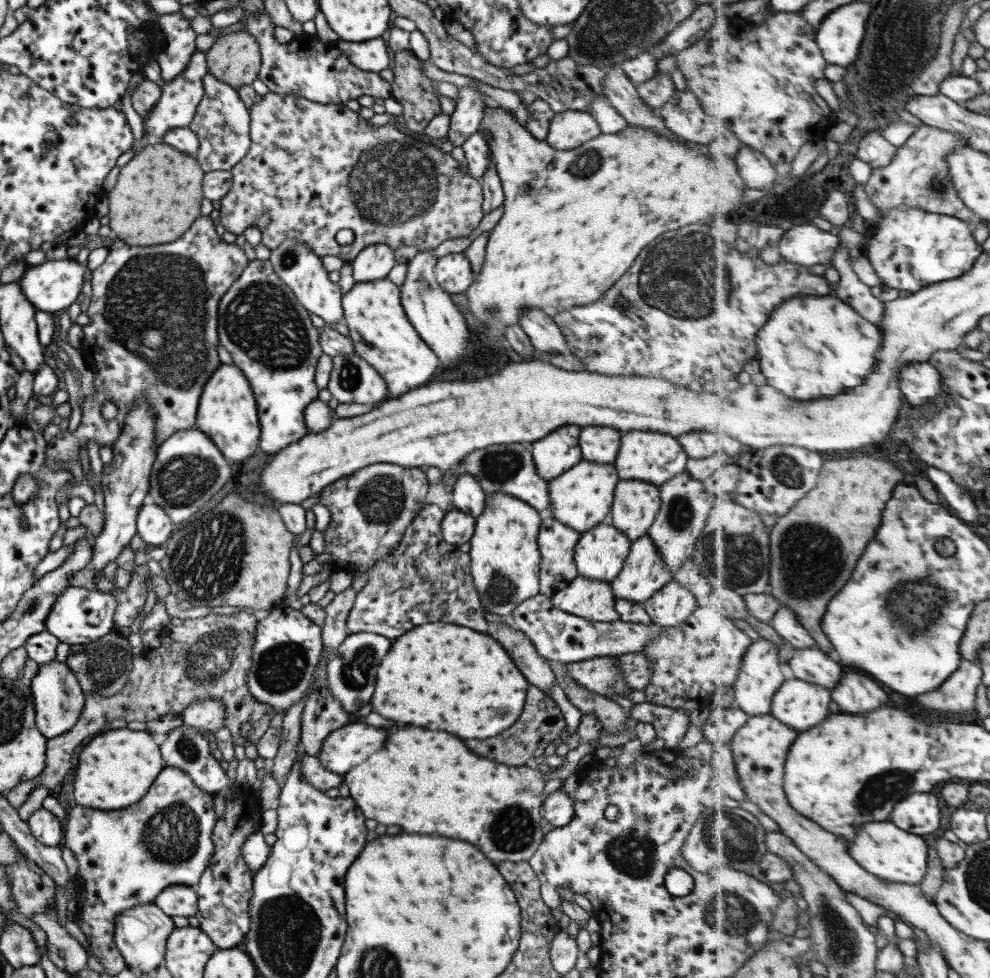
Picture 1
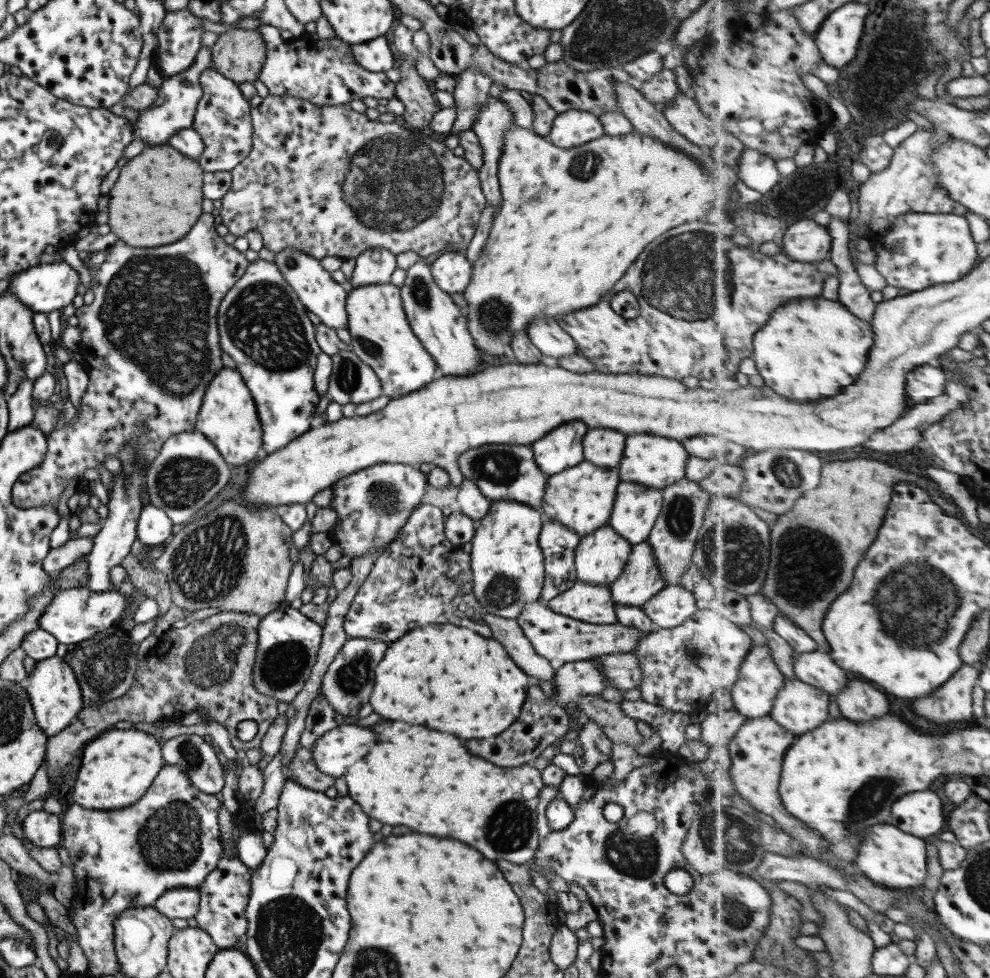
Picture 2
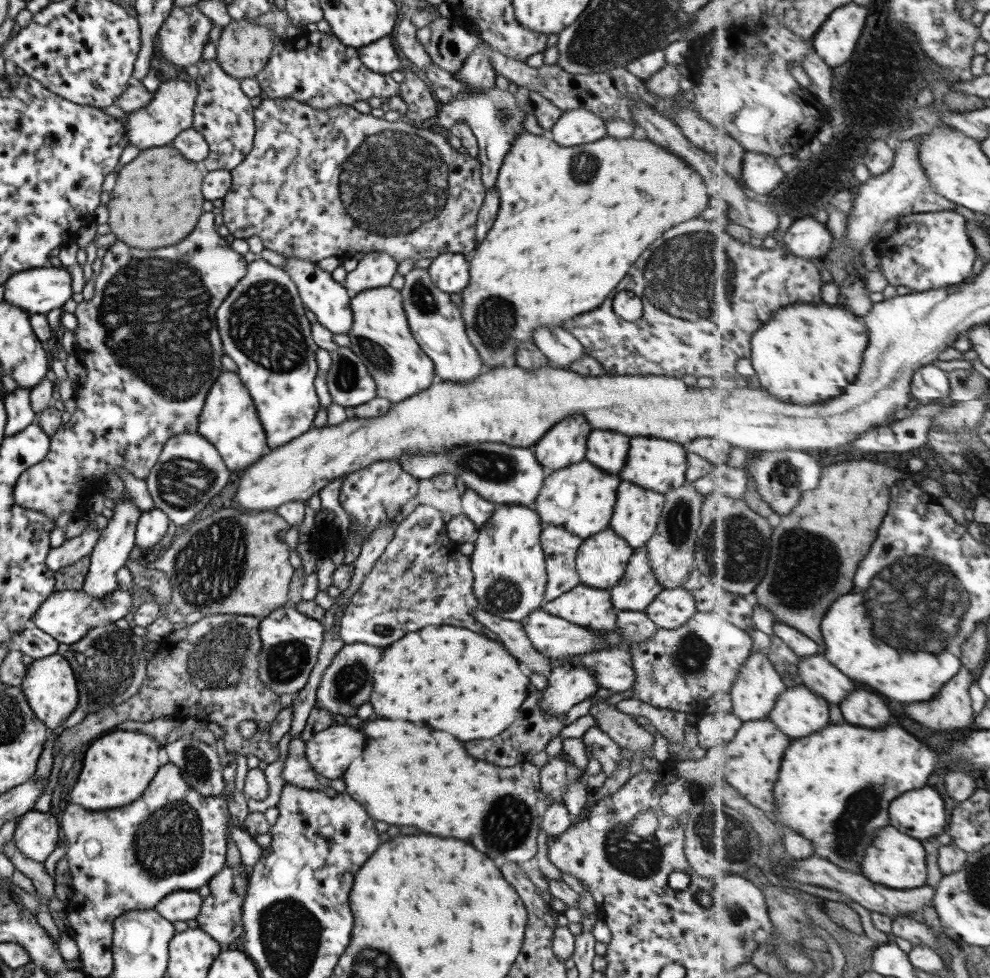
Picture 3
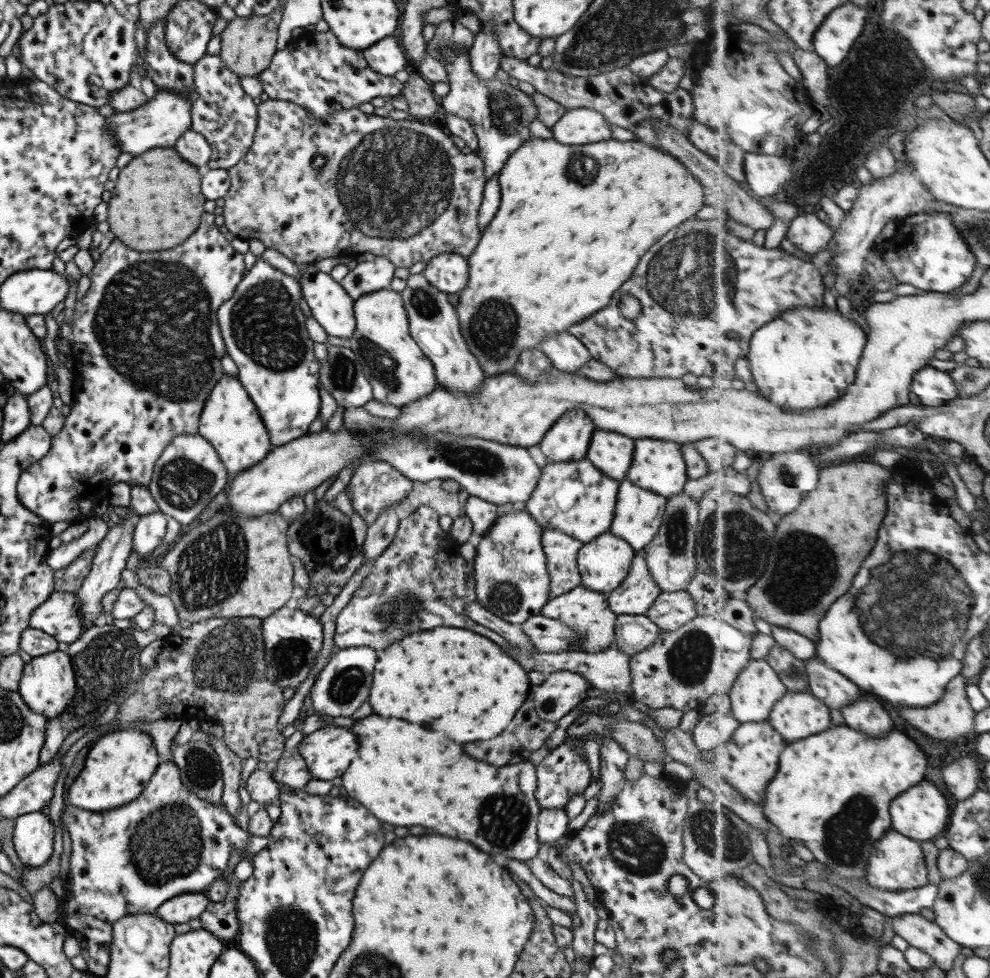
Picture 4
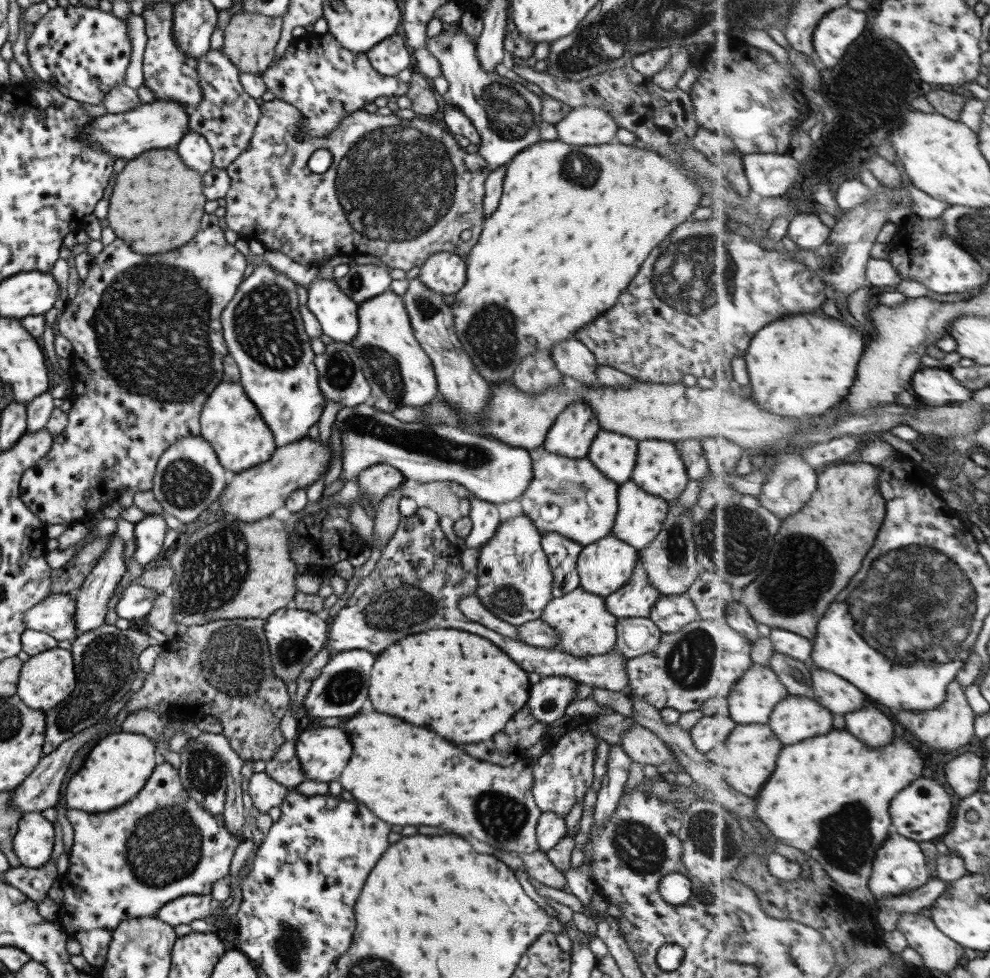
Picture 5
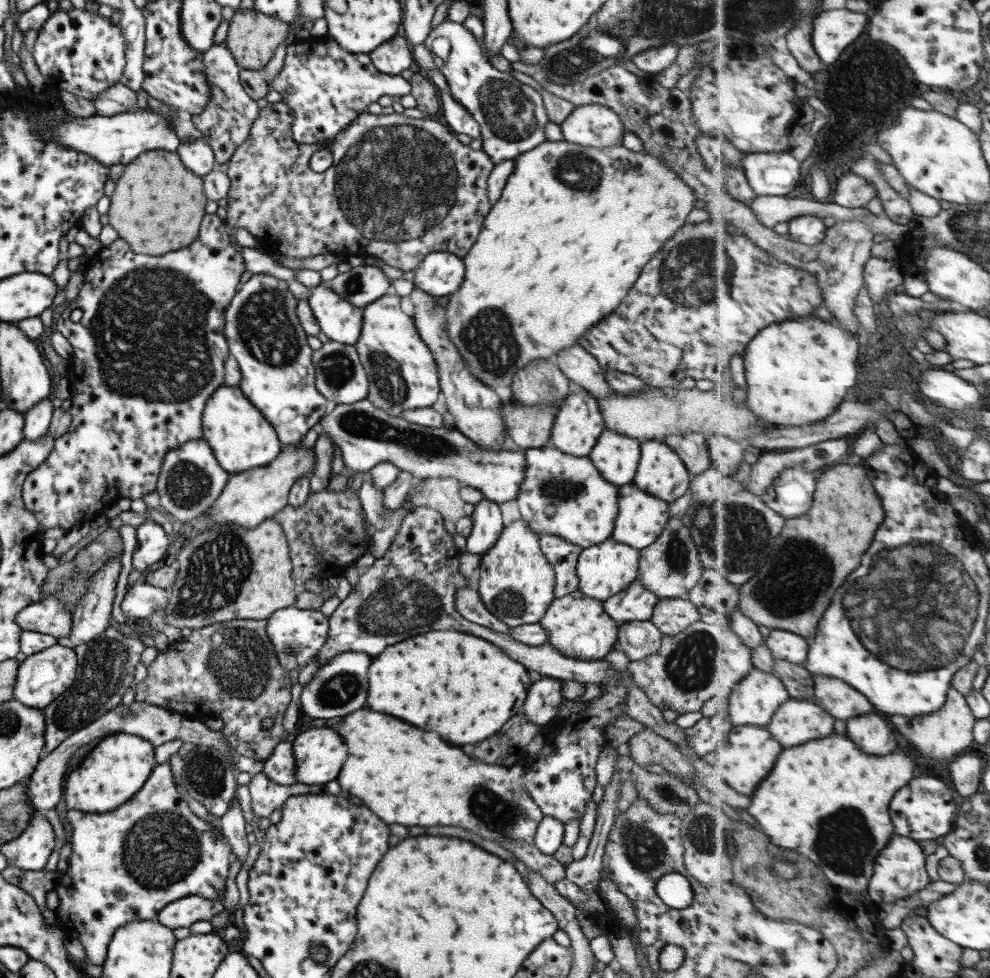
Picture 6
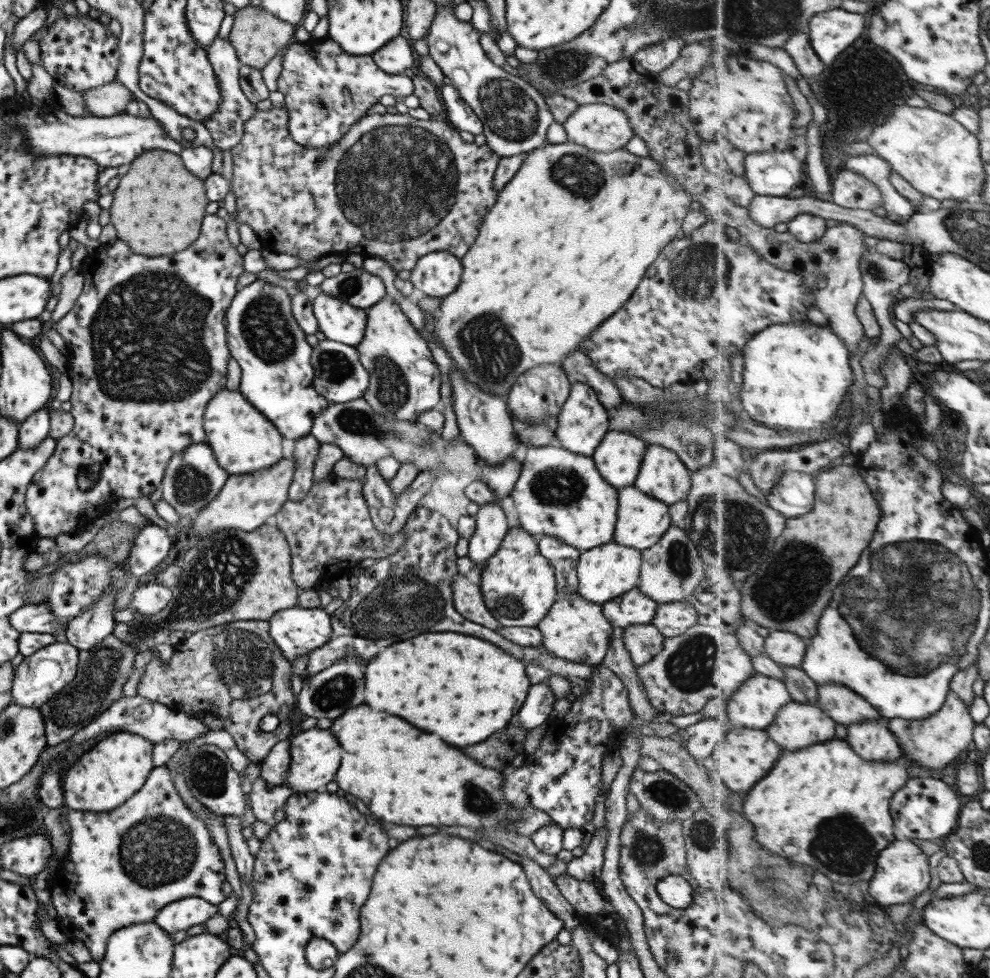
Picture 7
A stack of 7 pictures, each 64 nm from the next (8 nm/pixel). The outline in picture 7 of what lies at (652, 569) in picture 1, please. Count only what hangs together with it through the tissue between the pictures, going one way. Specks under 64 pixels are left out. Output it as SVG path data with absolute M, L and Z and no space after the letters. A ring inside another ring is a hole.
M637 586L601 605L603 616L618 632L632 624L649 624L655 616L656 602L642 594Z

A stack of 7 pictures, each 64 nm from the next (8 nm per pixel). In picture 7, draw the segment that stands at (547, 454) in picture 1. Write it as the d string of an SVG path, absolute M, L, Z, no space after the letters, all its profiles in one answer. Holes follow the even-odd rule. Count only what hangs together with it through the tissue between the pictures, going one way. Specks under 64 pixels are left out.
M575 381L575 384L571 384L569 395L556 416L556 426L552 430L555 443L569 452L591 457L595 447L608 431L608 422L607 410L598 402L593 390L582 382Z

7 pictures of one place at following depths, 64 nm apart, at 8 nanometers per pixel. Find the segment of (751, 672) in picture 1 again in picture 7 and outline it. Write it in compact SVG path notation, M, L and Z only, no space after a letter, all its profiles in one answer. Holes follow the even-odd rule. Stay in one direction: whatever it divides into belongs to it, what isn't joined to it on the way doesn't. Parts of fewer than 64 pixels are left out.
M756 672L729 698L731 726L765 730L791 701L793 696L785 682Z

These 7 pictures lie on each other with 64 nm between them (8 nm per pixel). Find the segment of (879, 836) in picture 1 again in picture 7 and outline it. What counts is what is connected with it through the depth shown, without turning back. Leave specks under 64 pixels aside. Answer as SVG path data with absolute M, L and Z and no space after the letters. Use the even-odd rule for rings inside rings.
M895 840L881 853L878 858L878 871L871 882L870 892L879 904L889 906L891 904L905 904L913 902L919 894L931 886L931 874L933 869L929 866L929 855L911 840Z

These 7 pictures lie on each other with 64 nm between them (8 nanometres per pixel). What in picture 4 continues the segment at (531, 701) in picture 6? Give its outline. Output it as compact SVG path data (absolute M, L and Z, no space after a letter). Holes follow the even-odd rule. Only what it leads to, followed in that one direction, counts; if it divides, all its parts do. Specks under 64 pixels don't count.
M568 670L549 673L540 685L531 686L529 698L536 715L547 722L555 722L580 704L592 688L581 675Z

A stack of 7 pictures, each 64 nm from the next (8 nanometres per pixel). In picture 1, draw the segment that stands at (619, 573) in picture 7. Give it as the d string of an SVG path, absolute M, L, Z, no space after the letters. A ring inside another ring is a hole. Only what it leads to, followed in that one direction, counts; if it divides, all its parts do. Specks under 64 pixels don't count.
M608 521L580 533L573 547L573 562L584 579L611 582L628 555L630 540Z

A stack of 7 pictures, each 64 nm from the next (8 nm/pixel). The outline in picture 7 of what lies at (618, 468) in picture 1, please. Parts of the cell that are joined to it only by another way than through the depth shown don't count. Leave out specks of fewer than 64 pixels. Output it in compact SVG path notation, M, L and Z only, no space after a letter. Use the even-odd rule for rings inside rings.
M646 444L643 460L633 485L639 492L669 506L679 499L685 500L687 491L690 489L690 472L673 451L659 445Z

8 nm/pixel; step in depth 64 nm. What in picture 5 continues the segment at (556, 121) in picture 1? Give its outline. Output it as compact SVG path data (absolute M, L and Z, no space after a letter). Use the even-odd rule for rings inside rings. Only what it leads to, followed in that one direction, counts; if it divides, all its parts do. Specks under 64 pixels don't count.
M585 105L572 108L554 126L556 139L573 146L611 143L617 132L617 125L604 110Z

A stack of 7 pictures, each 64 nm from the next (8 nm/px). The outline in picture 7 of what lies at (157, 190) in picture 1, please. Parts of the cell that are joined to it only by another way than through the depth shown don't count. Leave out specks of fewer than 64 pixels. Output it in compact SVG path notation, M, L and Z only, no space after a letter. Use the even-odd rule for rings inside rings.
M166 150L142 152L130 164L109 208L109 222L117 230L117 238L143 256L163 256L187 248L197 238L199 222L205 216L208 200L203 196L203 182L183 168L178 154Z

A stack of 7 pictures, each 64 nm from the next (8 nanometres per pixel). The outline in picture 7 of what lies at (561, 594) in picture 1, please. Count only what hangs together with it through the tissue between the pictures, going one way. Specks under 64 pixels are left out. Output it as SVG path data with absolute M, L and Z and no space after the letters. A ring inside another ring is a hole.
M577 592L569 593L565 600L556 600L546 615L537 623L543 645L550 655L577 664L601 665L612 635L616 631L603 616L599 604L591 604L580 598Z

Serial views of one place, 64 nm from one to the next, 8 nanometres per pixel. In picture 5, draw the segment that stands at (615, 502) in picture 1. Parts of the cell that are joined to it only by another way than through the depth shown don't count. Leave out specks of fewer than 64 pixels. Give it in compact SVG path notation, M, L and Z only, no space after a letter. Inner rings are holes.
M630 480L618 485L616 492L616 518L613 521L610 534L637 550L646 547L660 531L665 518L668 503L665 499L641 490Z

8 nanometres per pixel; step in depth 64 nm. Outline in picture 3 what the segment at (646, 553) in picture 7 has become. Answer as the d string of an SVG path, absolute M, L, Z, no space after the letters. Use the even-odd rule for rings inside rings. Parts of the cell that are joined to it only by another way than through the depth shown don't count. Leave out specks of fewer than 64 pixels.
M687 482L664 494L664 503L653 534L644 544L651 570L663 589L681 587L687 573L693 569L692 554L704 497L695 492Z

